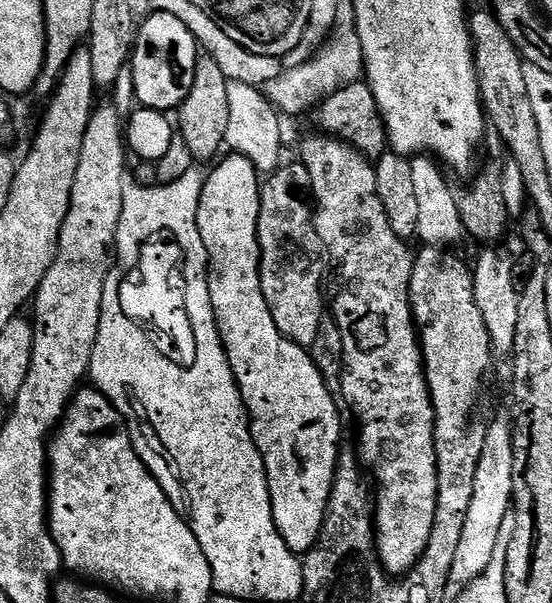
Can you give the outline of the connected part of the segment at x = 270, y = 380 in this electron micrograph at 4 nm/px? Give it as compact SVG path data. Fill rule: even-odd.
M234 152L226 156L228 158L224 157L212 174L206 175L197 208L197 224L201 240L207 249L209 300L213 304L215 323L227 359L243 397L243 407L247 409L251 435L263 457L277 532L281 532L285 544L289 544L294 554L303 556L313 548L327 515L329 496L335 483L335 471L341 453L339 437L343 434L343 426L339 423L336 395L326 386L310 353L279 331L277 324L273 324L269 304L265 304L265 292L261 288L259 271L261 175L245 156Z

